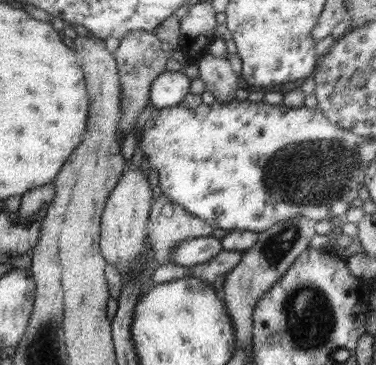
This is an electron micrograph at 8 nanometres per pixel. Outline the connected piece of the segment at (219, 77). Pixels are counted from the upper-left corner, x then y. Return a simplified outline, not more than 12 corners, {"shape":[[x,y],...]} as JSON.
{"shape":[[208,53],[196,64],[215,102],[235,100],[241,77],[228,57]]}

